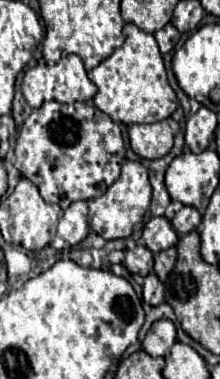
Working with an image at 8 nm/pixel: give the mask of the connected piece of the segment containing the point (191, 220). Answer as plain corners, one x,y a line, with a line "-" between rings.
182,207
176,217
172,219
172,227
180,233
180,235
186,235
190,231
196,231
198,225
202,221
202,215
198,213
198,209
194,207

